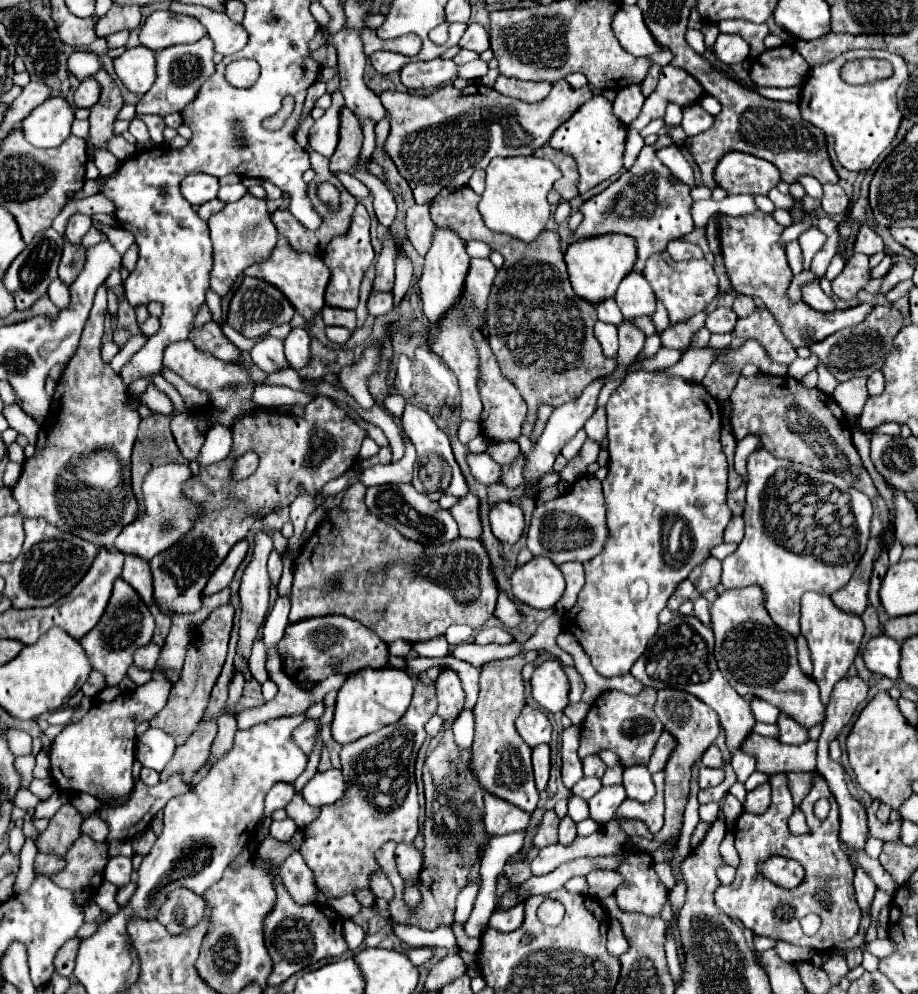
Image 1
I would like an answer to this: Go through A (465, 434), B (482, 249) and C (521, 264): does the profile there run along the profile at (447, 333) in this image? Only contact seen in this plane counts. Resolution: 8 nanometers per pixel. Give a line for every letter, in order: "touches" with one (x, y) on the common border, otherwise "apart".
A: touches (469, 420)
B: touches (479, 257)
C: touches (488, 297)

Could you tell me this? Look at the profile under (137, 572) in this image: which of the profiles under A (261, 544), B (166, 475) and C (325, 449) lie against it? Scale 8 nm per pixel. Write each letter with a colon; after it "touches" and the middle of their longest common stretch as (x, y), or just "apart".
A: apart
B: touches (139, 557)
C: touches (152, 579)

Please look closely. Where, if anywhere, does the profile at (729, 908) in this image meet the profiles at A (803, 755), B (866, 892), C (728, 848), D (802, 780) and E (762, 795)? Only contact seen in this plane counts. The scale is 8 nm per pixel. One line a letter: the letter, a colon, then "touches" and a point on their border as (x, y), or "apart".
A: touches (778, 772)
B: touches (854, 891)
C: touches (736, 850)
D: touches (790, 791)
E: touches (768, 806)

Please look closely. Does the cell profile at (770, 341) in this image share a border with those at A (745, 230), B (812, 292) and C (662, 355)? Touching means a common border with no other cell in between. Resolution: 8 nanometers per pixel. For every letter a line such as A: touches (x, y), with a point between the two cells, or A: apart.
A: touches (780, 328)
B: apart
C: apart

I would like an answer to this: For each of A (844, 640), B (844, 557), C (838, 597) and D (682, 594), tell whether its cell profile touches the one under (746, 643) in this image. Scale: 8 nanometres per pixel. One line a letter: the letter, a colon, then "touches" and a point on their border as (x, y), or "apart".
A: touches (819, 691)
B: touches (764, 604)
C: apart
D: apart

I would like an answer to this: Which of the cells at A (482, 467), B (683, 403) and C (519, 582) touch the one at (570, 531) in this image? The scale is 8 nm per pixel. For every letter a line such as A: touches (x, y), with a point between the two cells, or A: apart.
A: apart
B: touches (605, 524)
C: touches (548, 558)

